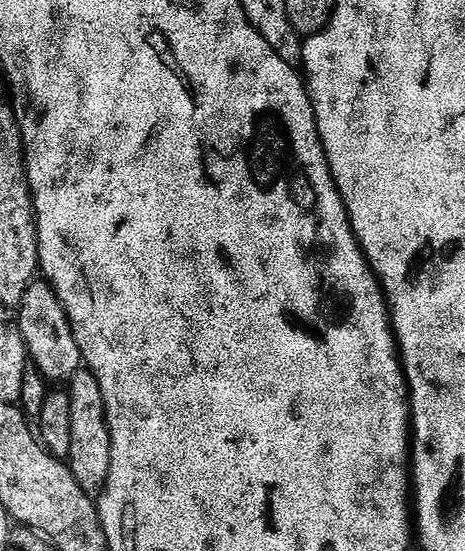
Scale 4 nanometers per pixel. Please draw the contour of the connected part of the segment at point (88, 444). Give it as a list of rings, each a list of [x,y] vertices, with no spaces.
[[[81,370],[74,373],[66,390],[70,394],[70,456],[66,463],[84,493],[96,498],[104,491],[108,481],[112,449],[102,386],[98,386],[98,378],[94,378],[92,372]]]

